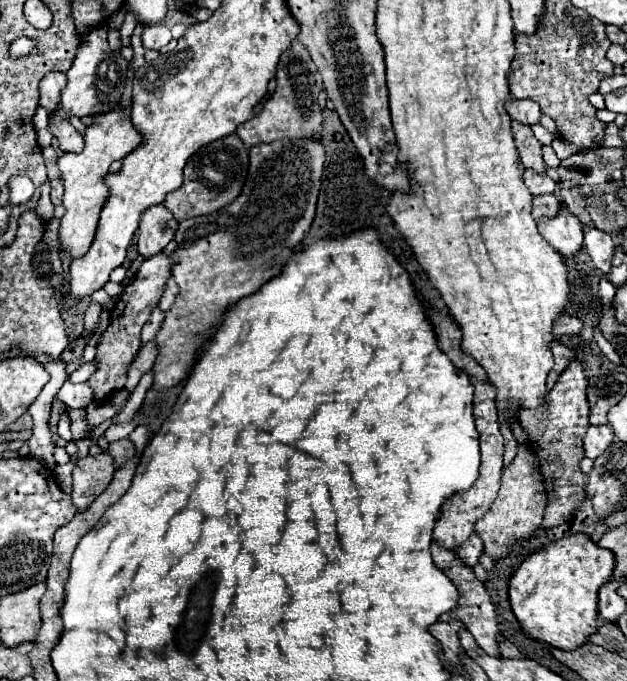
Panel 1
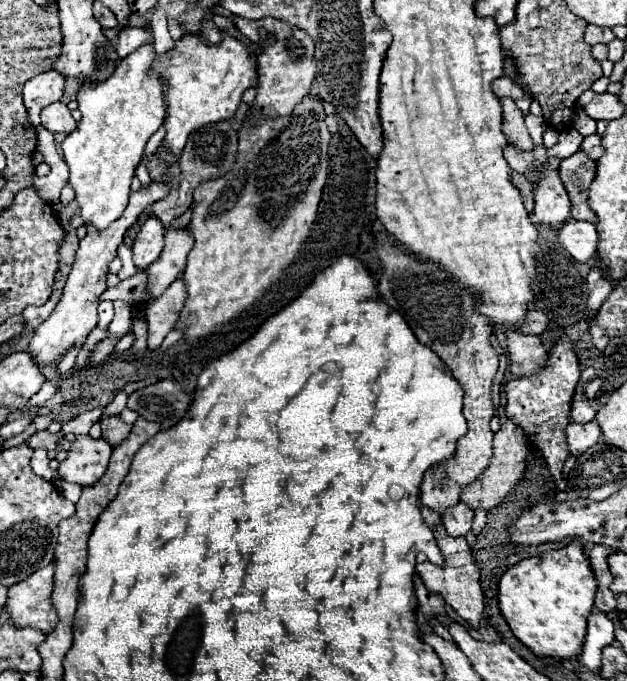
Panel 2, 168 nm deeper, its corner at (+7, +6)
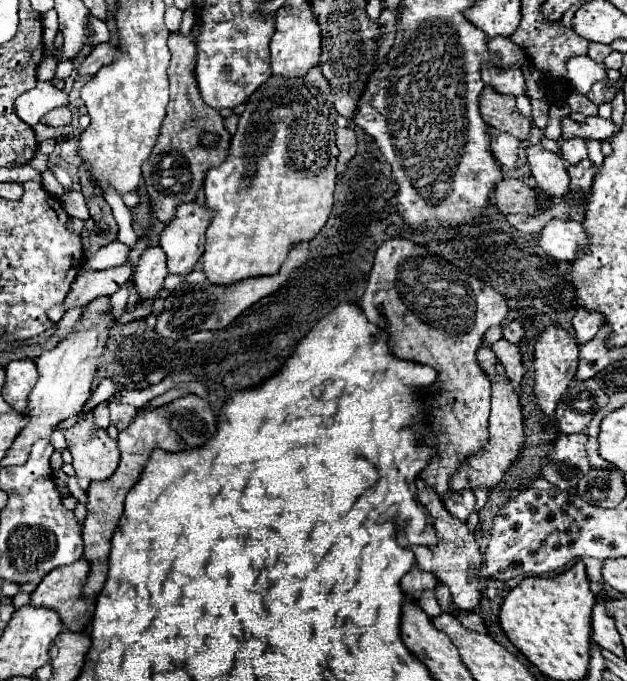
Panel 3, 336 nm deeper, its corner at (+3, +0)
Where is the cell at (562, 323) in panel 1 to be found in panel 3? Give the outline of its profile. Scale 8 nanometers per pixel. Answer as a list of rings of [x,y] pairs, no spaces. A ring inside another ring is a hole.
[[[512,321],[512,323],[506,325],[504,331],[502,331],[502,337],[504,337],[508,343],[514,343],[514,345],[522,341],[522,335],[524,335],[524,329],[522,329],[522,325],[520,325],[518,321]]]

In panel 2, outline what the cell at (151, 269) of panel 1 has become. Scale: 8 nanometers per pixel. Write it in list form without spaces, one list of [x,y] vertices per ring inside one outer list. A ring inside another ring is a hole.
[[[166,229],[166,245],[160,253],[160,257],[150,263],[144,273],[148,277],[146,285],[146,301],[156,299],[164,293],[164,289],[180,277],[186,265],[186,257],[192,249],[192,237],[184,229]]]

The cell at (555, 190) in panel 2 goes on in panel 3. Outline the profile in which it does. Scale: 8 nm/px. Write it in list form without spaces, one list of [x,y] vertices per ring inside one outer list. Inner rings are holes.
[[[534,145],[526,149],[526,157],[540,191],[544,191],[550,197],[566,195],[570,177],[568,177],[568,165],[562,159],[562,155],[546,151],[542,145]]]

